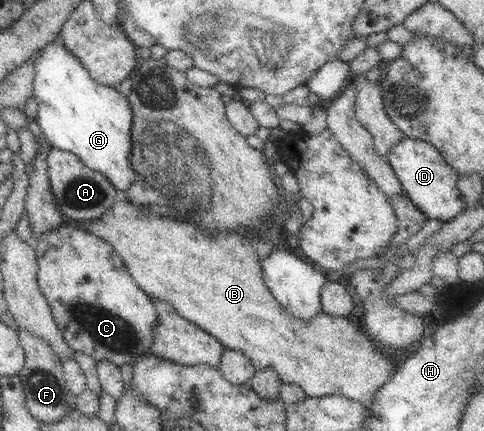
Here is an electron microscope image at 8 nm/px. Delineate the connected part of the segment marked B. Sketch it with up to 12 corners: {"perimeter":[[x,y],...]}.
{"perimeter":[[129,199],[86,230],[136,284],[308,397],[397,371],[348,317],[291,315],[254,241]]}

